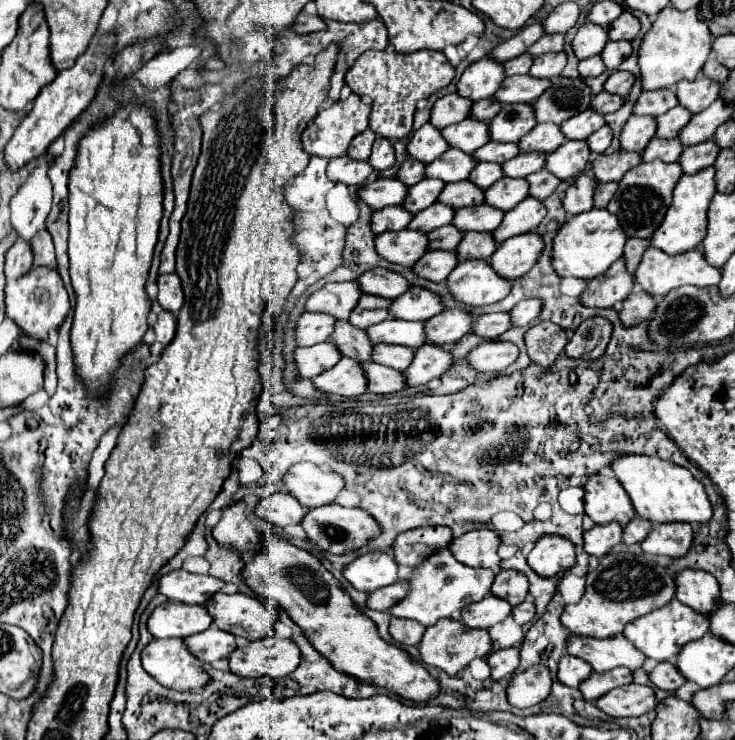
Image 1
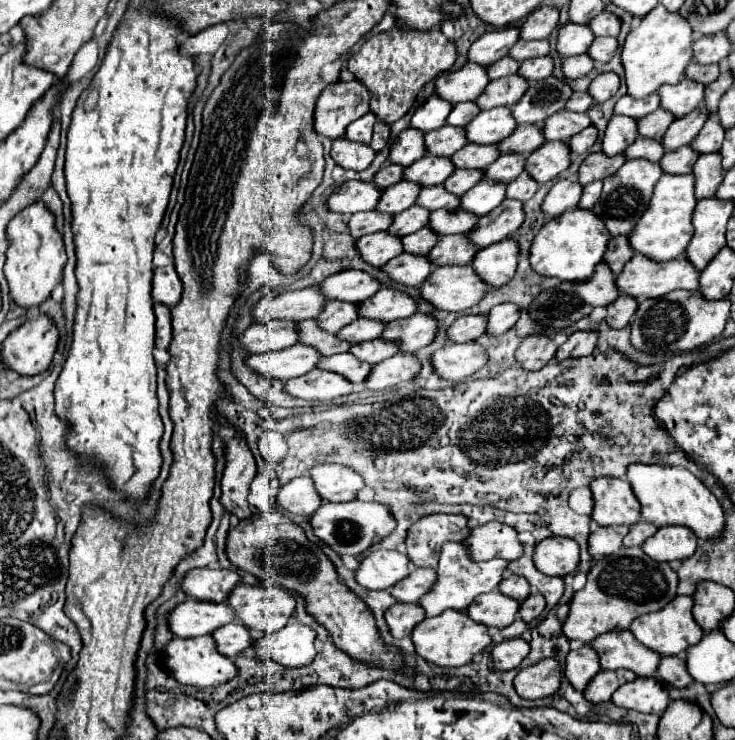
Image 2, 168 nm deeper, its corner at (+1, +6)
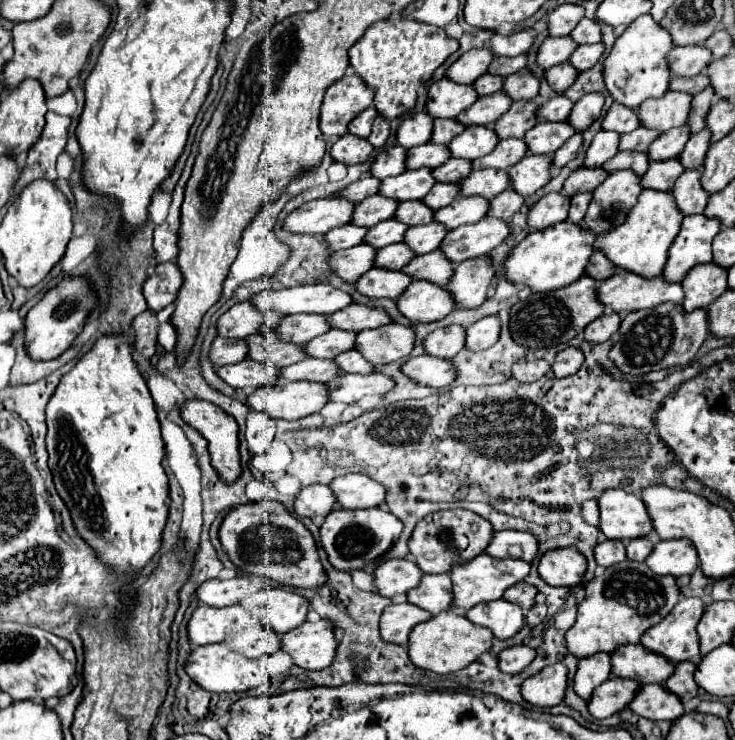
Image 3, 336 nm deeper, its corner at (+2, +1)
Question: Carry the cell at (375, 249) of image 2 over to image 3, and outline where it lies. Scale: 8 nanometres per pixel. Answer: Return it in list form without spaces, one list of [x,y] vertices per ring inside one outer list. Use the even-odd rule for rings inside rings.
[[[368,243],[344,249],[344,251],[336,251],[332,253],[332,269],[334,273],[338,273],[342,279],[356,283],[366,271],[370,271],[374,267],[374,259],[376,259],[376,249]]]

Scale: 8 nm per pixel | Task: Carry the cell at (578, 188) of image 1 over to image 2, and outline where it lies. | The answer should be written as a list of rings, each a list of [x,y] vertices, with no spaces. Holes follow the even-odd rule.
[[[559,180],[543,200],[543,212],[547,218],[563,214],[567,208],[577,208],[583,186],[571,180]]]

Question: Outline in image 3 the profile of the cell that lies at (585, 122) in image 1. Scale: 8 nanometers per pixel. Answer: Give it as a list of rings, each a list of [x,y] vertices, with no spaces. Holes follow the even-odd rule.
[[[538,121],[530,133],[526,133],[524,141],[528,143],[530,153],[536,155],[554,155],[572,135],[574,127],[570,123],[552,123],[552,121]]]

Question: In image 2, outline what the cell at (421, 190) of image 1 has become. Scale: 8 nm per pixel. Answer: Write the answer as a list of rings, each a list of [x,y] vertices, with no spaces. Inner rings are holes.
[[[401,180],[399,184],[393,184],[391,188],[383,190],[383,196],[379,198],[379,208],[375,208],[375,210],[391,212],[391,214],[403,212],[415,204],[419,190],[421,190],[419,184]]]

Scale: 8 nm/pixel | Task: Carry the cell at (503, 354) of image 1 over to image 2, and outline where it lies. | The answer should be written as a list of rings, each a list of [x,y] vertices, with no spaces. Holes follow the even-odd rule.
[[[465,342],[465,344],[447,344],[431,356],[431,364],[435,374],[439,374],[443,380],[459,382],[471,374],[475,374],[481,366],[485,366],[487,354],[485,348],[481,348],[477,342]]]

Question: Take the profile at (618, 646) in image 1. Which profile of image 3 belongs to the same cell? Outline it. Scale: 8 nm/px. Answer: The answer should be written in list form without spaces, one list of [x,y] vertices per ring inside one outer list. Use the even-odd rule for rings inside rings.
[[[640,643],[618,645],[614,653],[610,653],[610,661],[614,677],[630,677],[640,685],[650,681],[664,683],[666,677],[670,677],[674,671],[672,661],[666,661],[666,657],[644,649]]]

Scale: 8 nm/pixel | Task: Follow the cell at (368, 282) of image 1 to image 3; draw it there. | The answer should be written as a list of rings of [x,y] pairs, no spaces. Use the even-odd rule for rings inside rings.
[[[316,283],[316,285],[302,285],[294,289],[282,291],[262,291],[254,299],[250,299],[258,309],[274,309],[286,315],[292,313],[322,313],[332,315],[346,305],[352,303],[352,297],[330,283]]]

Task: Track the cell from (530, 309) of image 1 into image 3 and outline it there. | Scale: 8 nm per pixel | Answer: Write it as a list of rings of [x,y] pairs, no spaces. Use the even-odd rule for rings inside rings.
[[[488,315],[466,329],[466,347],[472,351],[482,351],[492,347],[500,339],[502,323],[496,315]]]

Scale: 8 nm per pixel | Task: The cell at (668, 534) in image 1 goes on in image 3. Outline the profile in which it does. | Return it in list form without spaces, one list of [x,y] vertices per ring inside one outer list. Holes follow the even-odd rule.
[[[670,539],[654,545],[646,557],[646,565],[658,575],[690,575],[698,567],[694,545],[686,539]]]

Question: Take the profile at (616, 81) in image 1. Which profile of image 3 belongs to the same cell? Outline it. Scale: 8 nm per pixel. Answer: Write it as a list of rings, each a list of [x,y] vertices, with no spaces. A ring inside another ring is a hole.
[[[602,93],[584,95],[574,105],[574,109],[572,109],[570,117],[568,117],[568,123],[574,125],[576,131],[584,131],[584,129],[588,129],[600,117],[602,107],[604,107],[604,95]]]

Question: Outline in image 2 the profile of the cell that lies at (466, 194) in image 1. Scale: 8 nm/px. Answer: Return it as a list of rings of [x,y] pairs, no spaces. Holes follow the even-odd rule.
[[[431,186],[431,188],[421,188],[419,192],[419,200],[415,202],[421,208],[427,210],[439,210],[439,208],[447,208],[447,210],[455,210],[459,208],[459,196],[447,192],[443,186]]]

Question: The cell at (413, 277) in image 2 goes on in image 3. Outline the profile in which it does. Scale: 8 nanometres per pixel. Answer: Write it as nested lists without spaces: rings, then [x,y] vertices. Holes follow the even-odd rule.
[[[374,267],[374,269],[370,269],[370,273],[362,275],[356,281],[356,289],[370,299],[378,299],[378,297],[396,299],[406,291],[406,287],[412,281],[414,281],[414,277],[410,277],[404,271],[390,271],[390,269]]]

